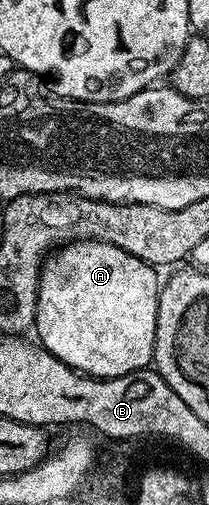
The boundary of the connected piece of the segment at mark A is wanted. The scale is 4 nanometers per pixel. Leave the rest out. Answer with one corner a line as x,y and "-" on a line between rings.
78,239
74,243
66,243
63,247
53,250
43,260
40,269
40,288
38,289
34,324
35,334
40,334
39,346
49,351
54,357
61,359
73,371
93,379
117,379
135,371
145,370
153,362
152,354
156,344
156,318
160,308
160,289
162,286
162,279
156,275
159,275
157,268
138,257
134,257
134,253
126,253
126,249
118,249
118,245
110,245
97,239

